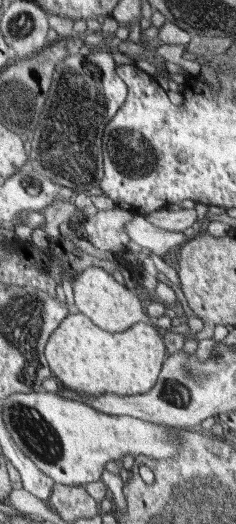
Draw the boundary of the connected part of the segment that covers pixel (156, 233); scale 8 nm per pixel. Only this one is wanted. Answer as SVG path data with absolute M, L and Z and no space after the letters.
M134 216L133 221L125 226L125 231L126 234L129 234L129 239L132 242L136 242L142 248L148 248L150 252L154 252L160 257L168 254L169 249L186 242L183 232L170 232L158 228L148 222L144 216Z

